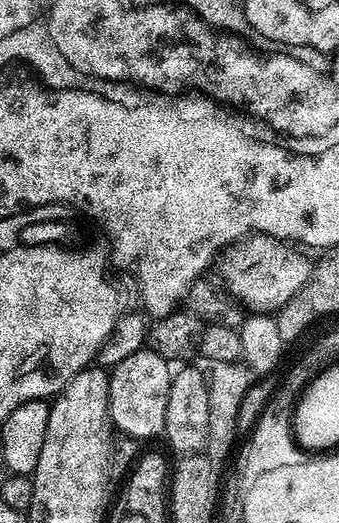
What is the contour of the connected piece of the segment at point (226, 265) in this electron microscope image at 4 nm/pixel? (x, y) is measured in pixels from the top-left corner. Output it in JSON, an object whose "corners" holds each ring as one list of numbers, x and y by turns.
{"corners":[[252,233,249,237,242,237,238,241,233,241,221,250,220,256,216,261,218,267,218,277,221,288,243,310,250,313,268,313,273,314,275,311,282,309,288,299,292,299,304,287,306,280,310,278,312,261,309,261,302,253,301,248,295,247,289,241,282,241,279,237,269,237,267,233]]}

